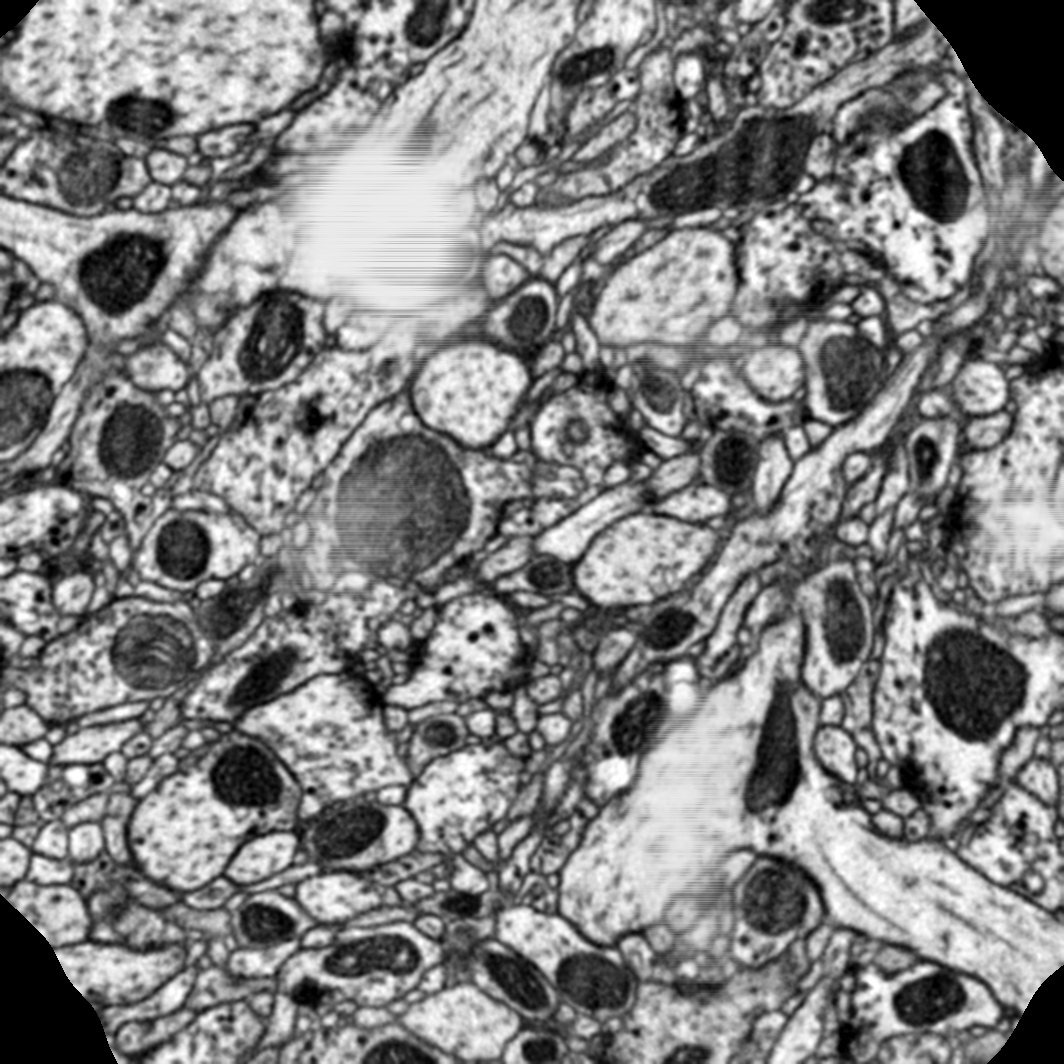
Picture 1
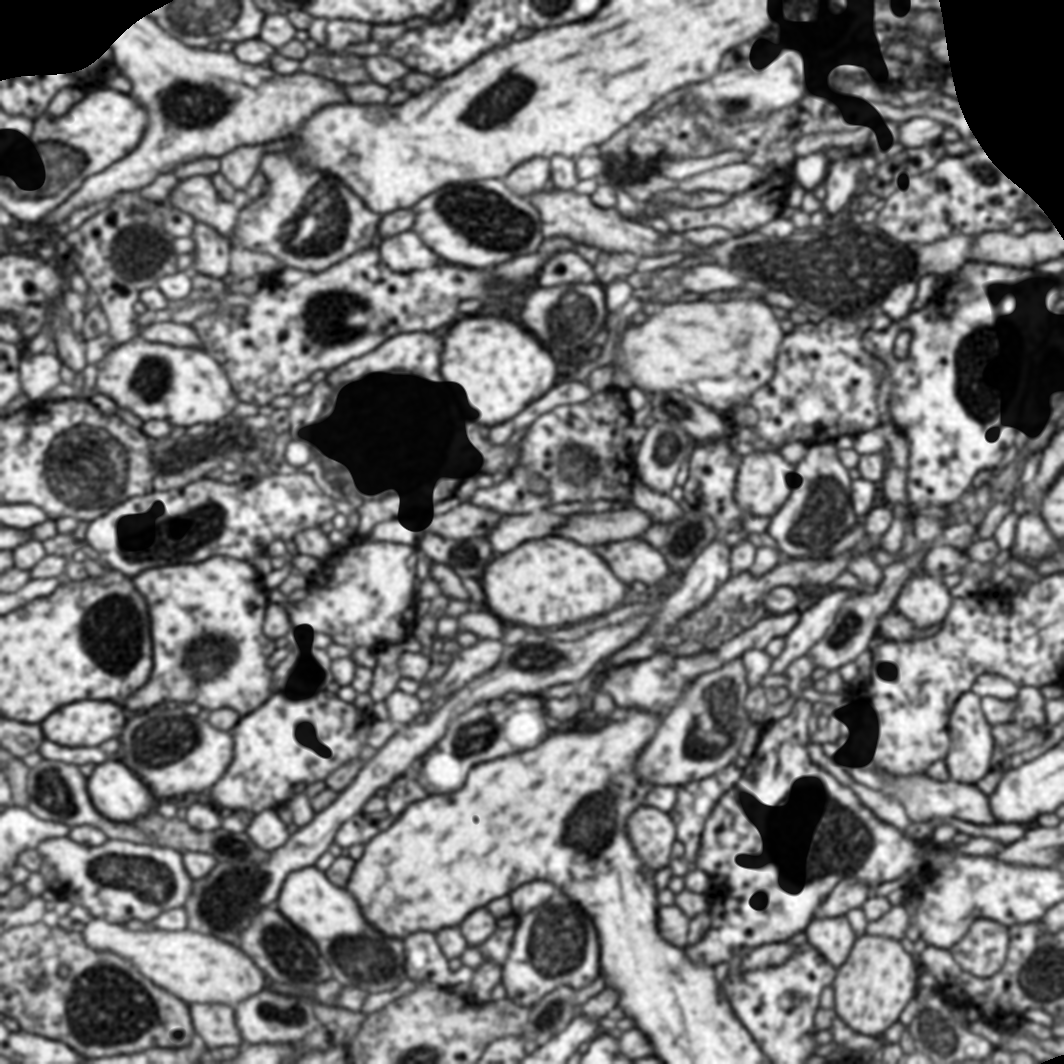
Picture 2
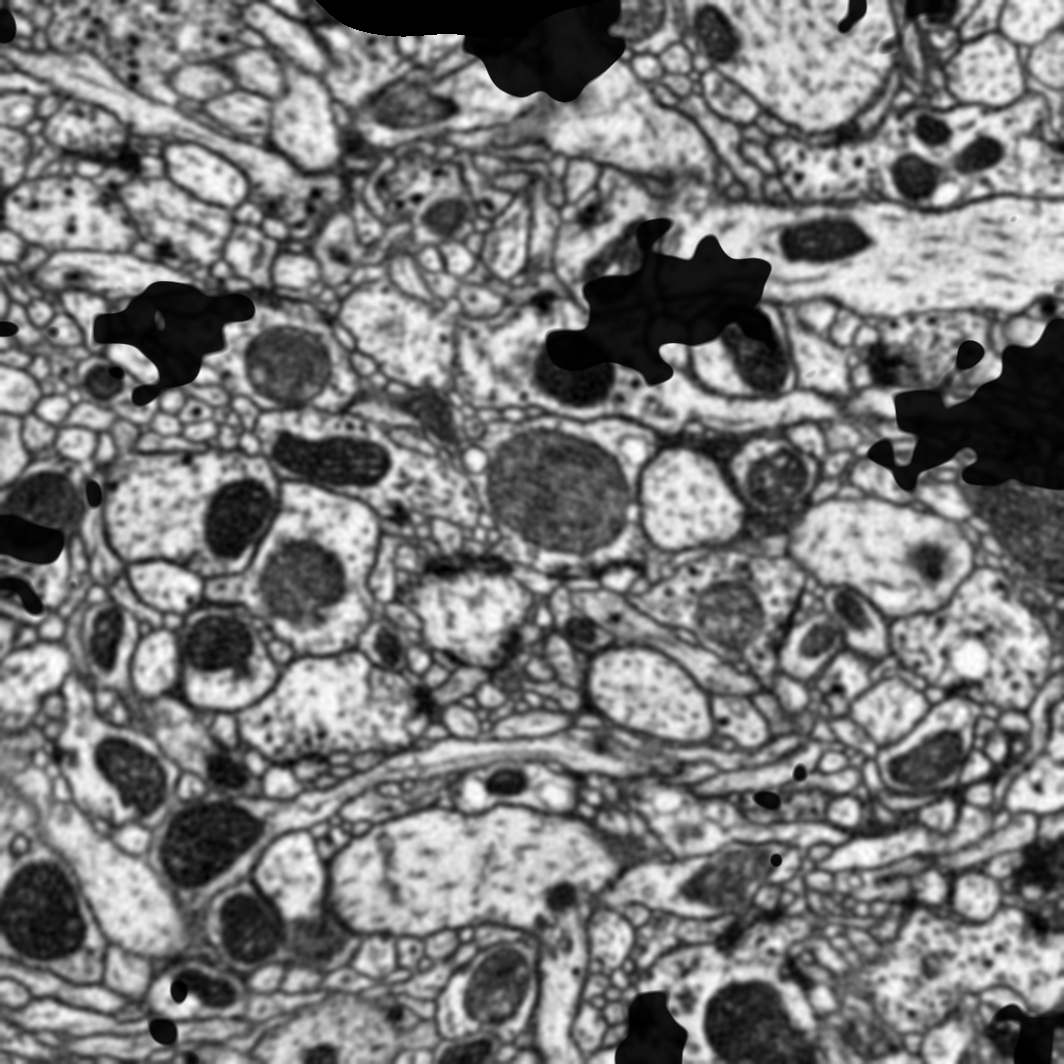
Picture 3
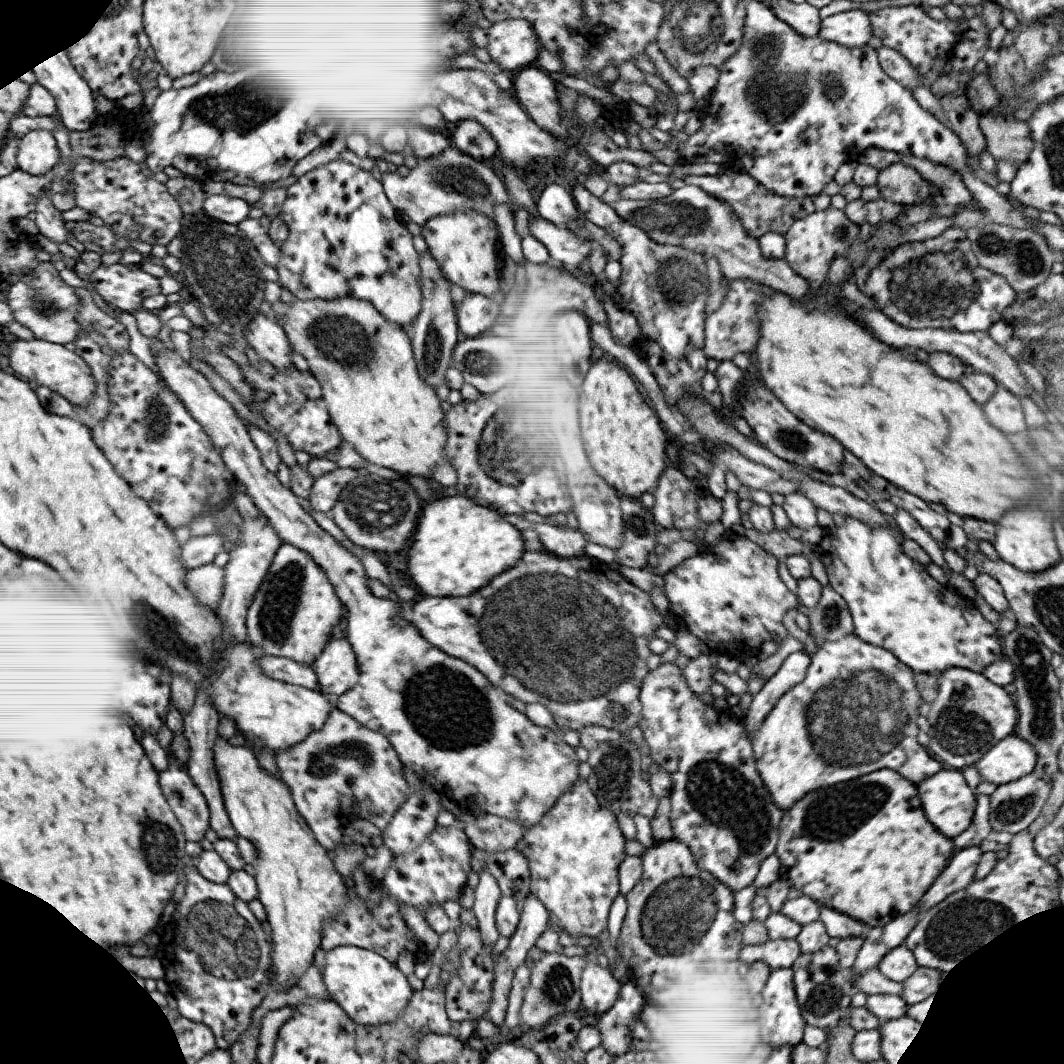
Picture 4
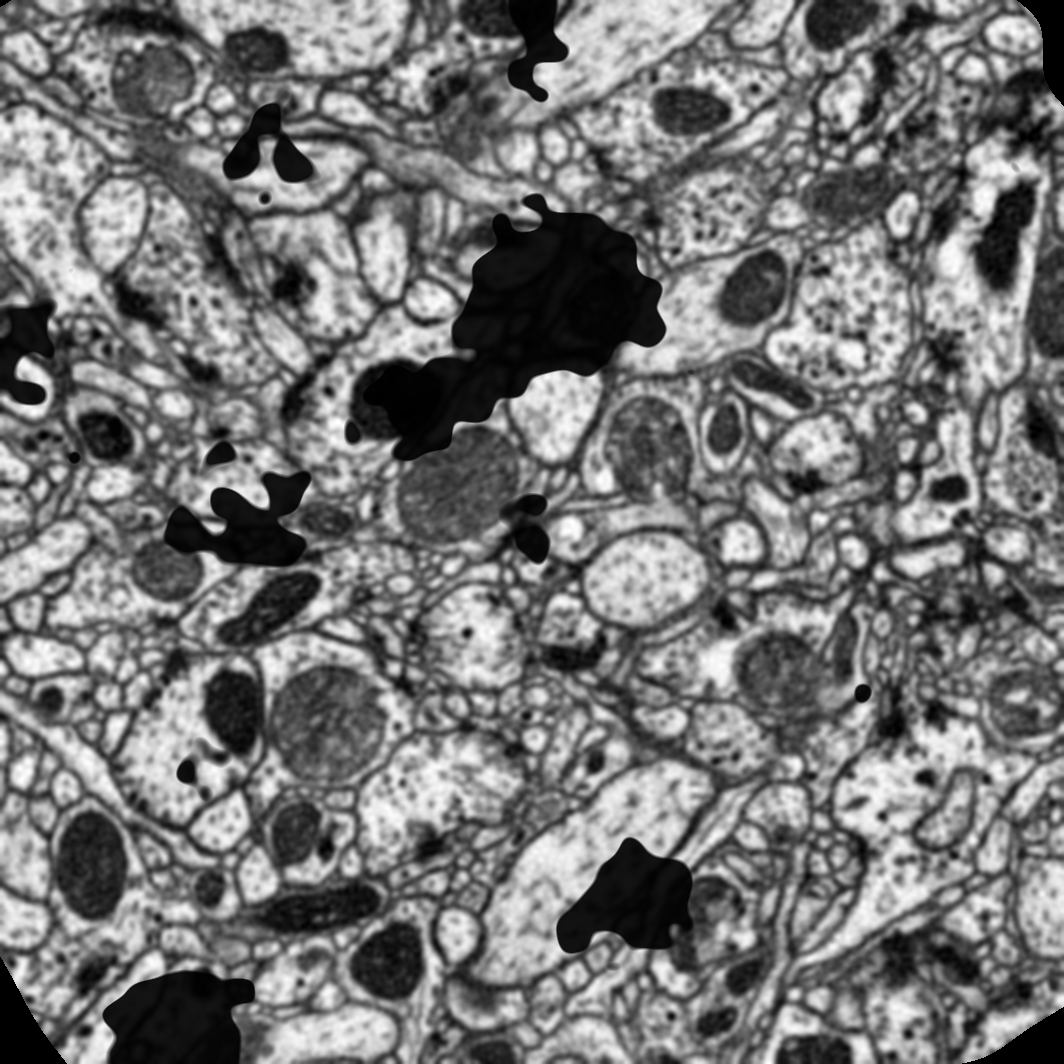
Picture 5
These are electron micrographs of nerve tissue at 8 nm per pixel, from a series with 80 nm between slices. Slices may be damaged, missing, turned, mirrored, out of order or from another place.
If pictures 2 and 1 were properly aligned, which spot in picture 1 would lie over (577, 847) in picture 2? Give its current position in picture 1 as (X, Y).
(765, 798)

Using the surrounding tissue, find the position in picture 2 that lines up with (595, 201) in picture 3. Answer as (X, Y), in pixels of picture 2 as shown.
(267, 180)

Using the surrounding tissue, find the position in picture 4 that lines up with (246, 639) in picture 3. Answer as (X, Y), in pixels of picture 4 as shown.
(935, 714)

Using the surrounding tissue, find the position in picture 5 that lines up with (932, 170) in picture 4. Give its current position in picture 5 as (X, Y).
(825, 924)

